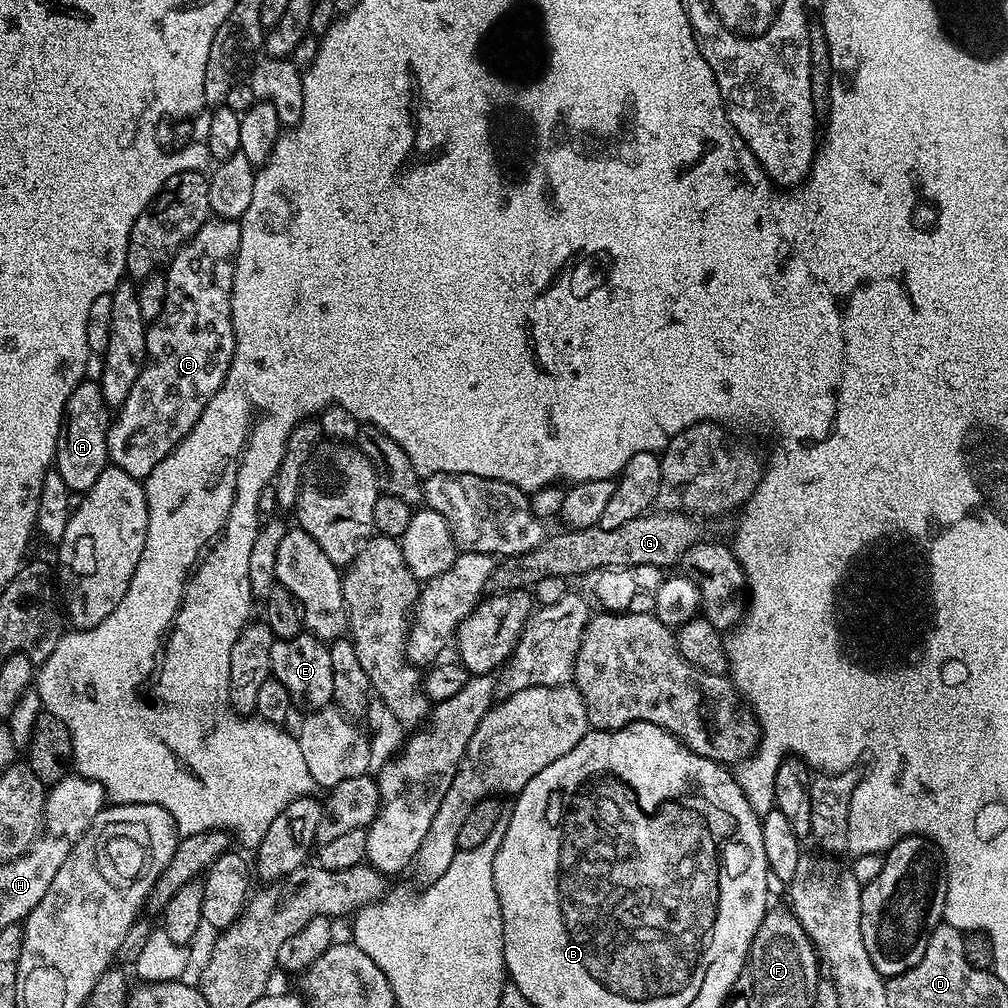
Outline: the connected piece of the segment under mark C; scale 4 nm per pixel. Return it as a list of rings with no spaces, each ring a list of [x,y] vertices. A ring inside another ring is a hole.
[[[210,218],[201,226],[198,234],[191,236],[185,244],[172,253],[172,261],[166,265],[166,296],[164,308],[161,310],[160,316],[148,324],[148,333],[146,334],[146,354],[148,358],[144,361],[144,369],[138,374],[134,386],[130,386],[130,394],[126,394],[126,402],[120,404],[118,409],[118,415],[120,417],[117,420],[115,417],[108,425],[109,461],[115,467],[126,470],[126,474],[137,478],[145,478],[144,476],[148,475],[148,477],[151,477],[163,465],[160,463],[163,460],[165,463],[171,457],[173,448],[184,439],[186,434],[190,434],[190,430],[198,422],[202,410],[210,402],[210,398],[214,398],[214,394],[222,386],[222,382],[230,370],[230,362],[234,358],[234,346],[236,345],[236,335],[234,334],[234,326],[232,325],[232,298],[234,295],[234,285],[238,271],[238,257],[241,247],[242,228],[237,221]]]

